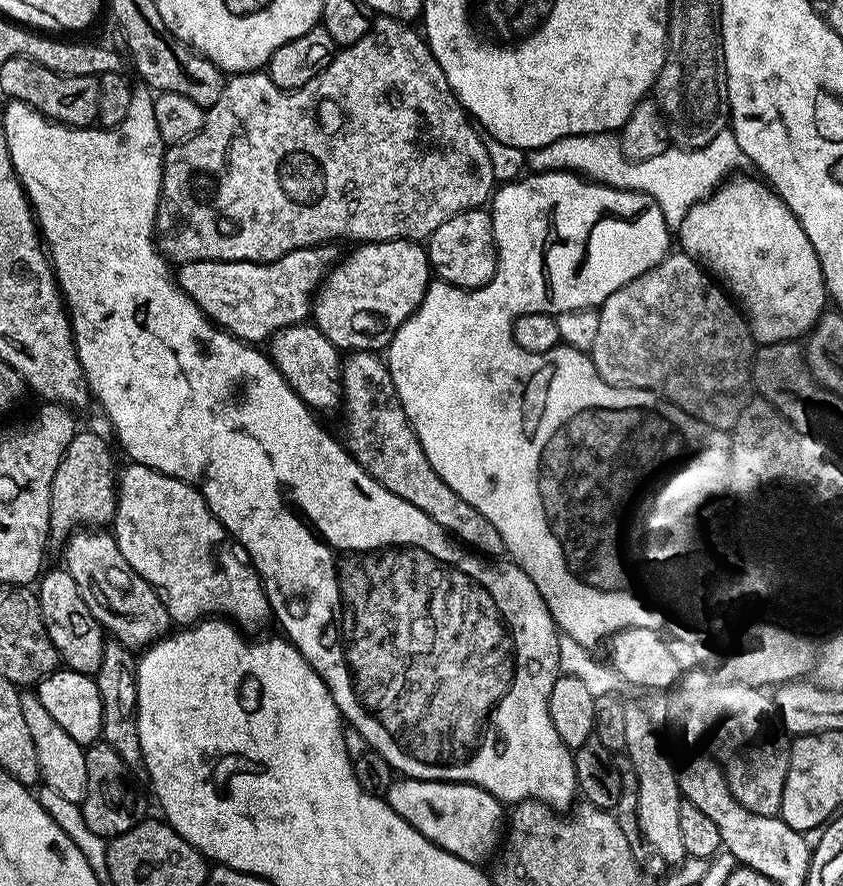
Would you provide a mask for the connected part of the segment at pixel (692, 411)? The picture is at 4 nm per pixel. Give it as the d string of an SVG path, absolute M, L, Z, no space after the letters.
M669 251L668 255L657 261L653 268L626 282L618 290L614 290L614 294L610 294L610 298L606 298L604 303L599 305L598 311L600 314L598 334L594 337L590 355L596 373L607 384L616 384L619 388L645 388L648 392L655 392L657 396L667 400L669 404L676 405L695 420L701 420L709 428L731 430L734 427L736 419L740 417L740 412L744 409L746 403L744 395L747 394L748 388L750 392L750 348L748 352L750 333L748 321L744 319L739 307L730 299L729 293L709 273L705 272L696 261L691 260L687 252Z

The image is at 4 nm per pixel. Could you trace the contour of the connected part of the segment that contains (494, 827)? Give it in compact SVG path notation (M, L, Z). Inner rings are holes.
M396 778L392 781L386 799L403 820L418 830L418 834L442 850L462 858L462 862L487 865L501 843L502 825L506 820L505 805L473 784L458 784L451 780Z

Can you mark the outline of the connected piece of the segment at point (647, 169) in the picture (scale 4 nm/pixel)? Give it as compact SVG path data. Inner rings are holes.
M721 130L706 146L690 149L669 146L662 154L642 162L626 159L620 149L619 139L613 133L578 134L531 149L527 153L526 164L532 172L575 172L594 184L650 194L650 198L658 202L662 218L668 223L669 229L676 230L690 206L711 196L733 175L732 168L745 167L746 161L744 151L738 146L731 130Z

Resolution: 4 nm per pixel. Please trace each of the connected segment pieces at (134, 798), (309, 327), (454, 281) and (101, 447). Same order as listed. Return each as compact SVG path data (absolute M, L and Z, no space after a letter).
M97 742L85 751L86 758L86 794L82 801L86 826L94 830L94 834L111 838L118 834L126 834L135 824L145 819L148 804L144 801L144 792L140 789L141 781L118 758L111 746Z
M315 323L291 324L278 330L267 341L266 352L272 365L309 408L320 413L332 412L335 408L337 411L341 407L342 352L332 345L330 338L326 338L326 334L322 334Z
M483 207L467 208L442 222L426 241L428 267L435 279L456 288L481 288L496 273L496 236L492 233L491 211Z
M77 431L62 454L62 462L58 462L58 470L54 470L54 482L50 490L50 526L48 535L51 543L63 545L73 532L85 526L108 526L116 517L116 490L118 487L118 464L112 461L112 452L108 444L96 432Z

